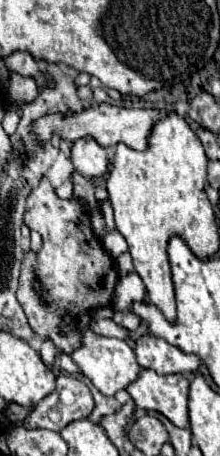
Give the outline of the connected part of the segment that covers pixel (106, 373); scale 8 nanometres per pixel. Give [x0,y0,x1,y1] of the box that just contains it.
[71,312,141,396]

